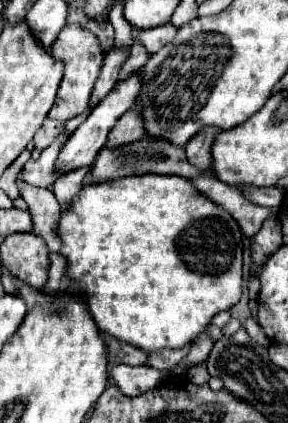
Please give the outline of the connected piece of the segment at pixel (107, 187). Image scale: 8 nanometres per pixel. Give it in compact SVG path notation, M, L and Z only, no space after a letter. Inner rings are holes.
M132 175L132 177L122 177L116 181L100 181L100 183L84 185L82 191L70 201L70 205L62 209L62 215L56 225L56 233L62 241L62 249L58 253L66 259L66 277L74 283L72 291L76 297L84 299L98 329L106 331L108 335L116 337L122 343L130 343L142 349L144 353L152 353L160 349L180 349L192 343L192 339L196 339L196 335L200 335L200 331L208 327L210 319L216 313L226 311L240 301L240 295L242 295L242 243L240 243L242 231L226 209L222 209L220 205L204 197L200 191L196 191L192 181L188 179L170 177L170 175L168 177L166 175Z

